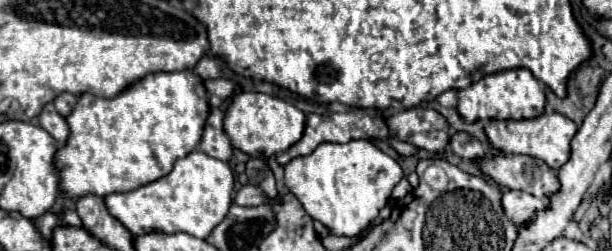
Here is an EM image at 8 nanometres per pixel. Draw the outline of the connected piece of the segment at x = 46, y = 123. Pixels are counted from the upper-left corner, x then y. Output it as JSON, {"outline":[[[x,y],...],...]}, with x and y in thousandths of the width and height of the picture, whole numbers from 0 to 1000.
{"outline":[[[77,410],[74,434],[64,458],[64,498],[93,562],[93,586],[103,586],[113,554],[113,498],[109,482],[93,450],[87,410]]]}

